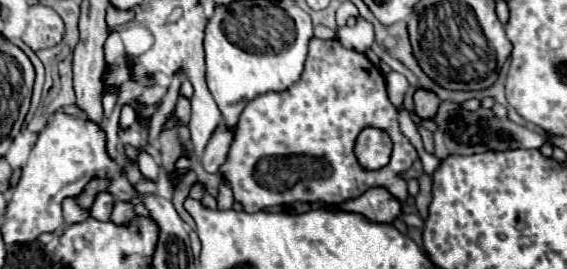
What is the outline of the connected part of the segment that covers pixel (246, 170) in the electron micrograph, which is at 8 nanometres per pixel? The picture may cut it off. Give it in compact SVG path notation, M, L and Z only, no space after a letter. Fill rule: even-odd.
M313 37L309 43L305 69L299 81L287 87L285 91L269 91L257 95L251 103L247 103L247 107L239 117L235 141L229 149L227 161L219 167L219 171L231 181L235 201L239 201L245 211L255 213L265 207L295 201L303 203L321 201L327 205L341 205L349 199L363 195L371 187L387 187L391 195L395 195L401 203L405 203L409 193L407 183L399 177L399 173L407 171L415 159L417 159L415 147L399 131L397 109L391 105L387 97L383 73L363 53L345 49L337 39L323 41ZM367 127L385 131L393 143L391 161L377 171L361 167L353 153L357 135Z

